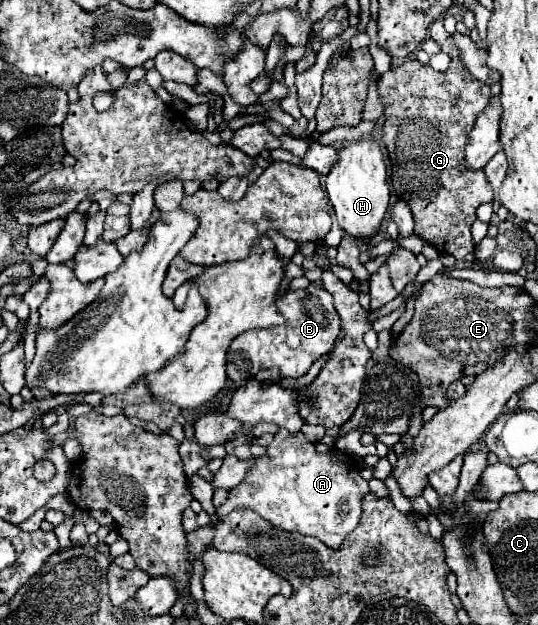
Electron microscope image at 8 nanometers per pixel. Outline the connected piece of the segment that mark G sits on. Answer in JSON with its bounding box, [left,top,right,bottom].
[377,19,493,265]

